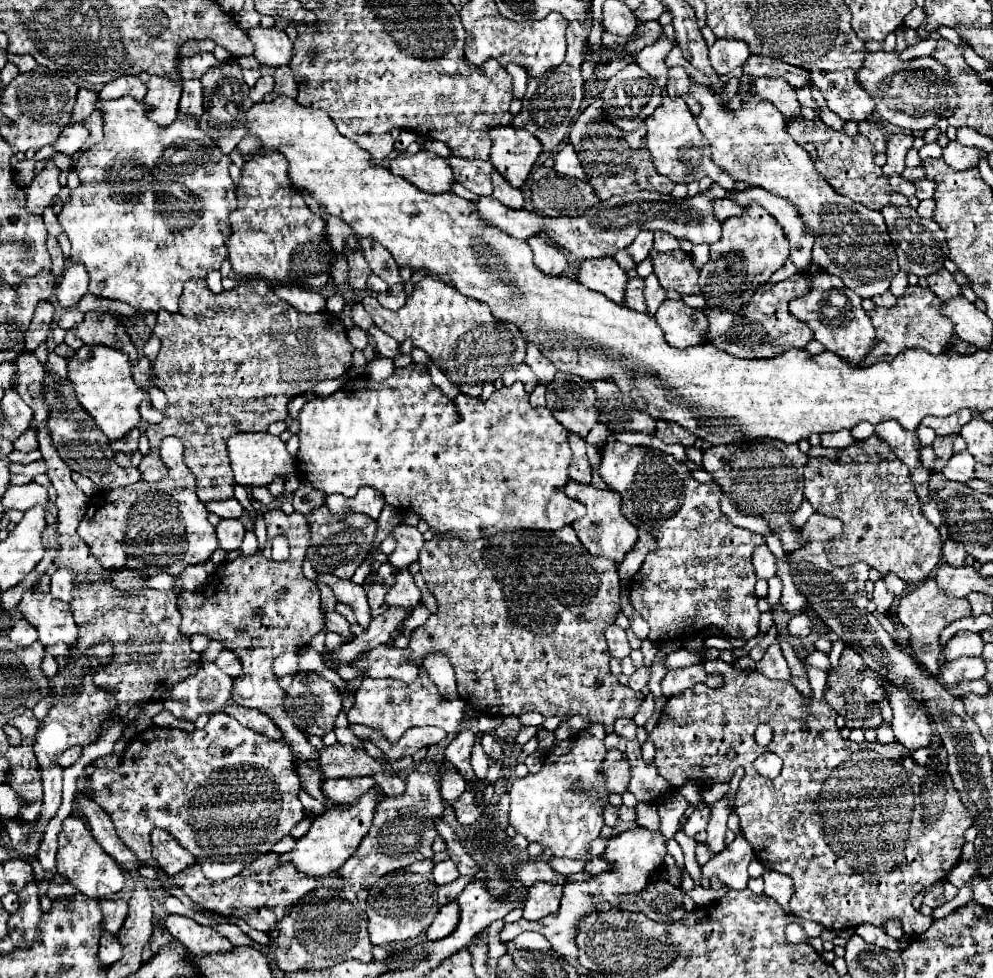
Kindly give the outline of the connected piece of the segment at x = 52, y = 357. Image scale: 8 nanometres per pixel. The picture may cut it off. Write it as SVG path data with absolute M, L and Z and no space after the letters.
M50 353L48 355L48 363L46 363L46 369L48 371L54 371L54 373L58 373L60 375L60 379L64 379L66 377L66 373L68 373L68 361L70 359L66 359L66 357L60 357L58 353Z

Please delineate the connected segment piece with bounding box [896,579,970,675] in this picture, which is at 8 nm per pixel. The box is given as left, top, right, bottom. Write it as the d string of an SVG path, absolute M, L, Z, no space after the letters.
M927 579L900 599L900 603L896 607L896 613L898 613L898 619L910 631L910 643L912 643L912 649L916 653L916 659L932 675L938 675L938 657L940 657L938 635L940 635L940 631L948 623L952 623L952 621L956 621L960 617L968 617L970 615L970 603L968 603L968 599L948 599L946 593L938 587L934 579Z

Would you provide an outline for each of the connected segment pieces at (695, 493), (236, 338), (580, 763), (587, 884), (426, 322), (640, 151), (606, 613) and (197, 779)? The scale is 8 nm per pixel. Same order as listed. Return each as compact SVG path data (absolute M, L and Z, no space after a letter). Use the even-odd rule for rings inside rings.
M606 443L600 451L600 477L610 485L612 491L622 495L622 513L636 527L652 533L658 539L656 551L652 551L638 573L630 579L630 603L648 621L652 643L666 643L684 639L700 633L708 627L724 629L730 637L748 641L758 633L760 609L758 595L754 593L756 575L752 567L754 547L764 545L764 537L736 527L722 511L720 499L722 489L716 483L700 483L692 477L686 463L676 461L652 447L628 445L628 443Z
M262 279L246 283L240 281L232 291L228 291L228 295L213 294L204 280L187 281L180 299L180 311L158 311L154 335L162 341L162 349L152 363L152 371L158 377L156 387L160 387L168 397L168 409L162 423L146 427L150 453L142 459L142 463L146 469L152 469L152 457L160 457L158 449L162 437L176 435L184 443L184 463L196 475L198 499L202 499L202 503L226 501L234 497L236 483L234 475L230 475L230 461L226 459L226 439L240 431L268 431L270 423L286 421L290 399L310 391L324 379L344 375L352 365L354 351L346 337L346 327L336 315L328 311L302 315L286 301L278 299ZM188 297L196 297L196 305L194 301L190 303Z
M588 729L558 741L544 757L538 773L514 779L510 787L510 823L516 831L528 841L550 847L554 857L584 859L590 843L600 835L604 825L602 811L608 805L610 795L600 771L604 757L604 741L596 739Z
M636 829L636 831L624 831L612 839L608 839L606 851L602 853L602 857L610 863L610 869L590 877L588 881L578 881L578 883L566 883L564 885L564 895L562 895L562 905L560 911L556 915L548 915L542 917L538 921L528 921L528 919L520 919L516 923L506 923L500 937L502 941L510 941L516 935L524 933L524 931L536 931L540 935L544 935L550 945L562 955L562 957L578 957L578 945L576 945L576 933L578 933L578 923L590 915L590 911L600 911L602 907L606 909L622 909L622 897L632 897L636 899L638 895L642 895L642 887L646 887L646 883L650 883L652 875L660 869L660 865L664 863L664 855L666 855L666 847L664 847L664 837L660 831L648 831L648 829Z
M424 277L400 311L384 309L372 293L362 297L362 305L386 335L394 337L398 343L412 339L414 345L424 349L432 363L438 365L456 385L484 383L486 367L506 367L524 361L526 339L512 323L494 319L488 305L466 299L456 287L436 277Z
M594 99L592 105L588 105L580 117L570 125L570 143L578 151L578 157L582 161L582 167L586 171L588 183L596 189L602 201L624 195L640 189L658 191L658 193L670 193L674 189L674 181L666 179L664 175L658 175L654 171L654 163L650 159L650 153L646 151L646 127L644 123L622 137L614 137L612 131L618 131L614 123L606 123L602 119L602 101Z
M566 525L562 531L502 531L498 535L490 535L486 539L476 539L474 543L462 543L462 539L454 538L451 535L441 537L434 536L429 541L424 543L424 549L420 551L420 573L424 577L424 581L428 583L432 595L438 601L438 613L430 615L428 621L420 627L416 627L410 635L410 643L405 649L397 648L395 646L388 646L382 644L374 647L372 651L368 651L366 655L360 657L358 663L352 665L334 665L332 661L326 661L328 667L334 667L342 679L354 679L356 671L360 675L366 677L374 677L374 679L402 679L402 681L412 681L417 679L422 662L426 655L430 653L442 653L450 659L454 671L456 671L456 685L458 685L458 693L460 699L468 701L470 705L476 705L484 715L494 715L494 717L506 717L506 715L522 715L524 711L536 711L544 717L552 717L552 715L582 715L582 717L590 717L592 723L602 723L606 727L606 733L612 731L612 725L618 717L634 717L644 695L640 691L632 691L630 687L624 687L618 683L618 679L610 673L608 669L608 661L610 655L606 639L604 639L604 631L608 625L614 623L616 613L620 611L620 601L618 601L618 591L620 591L620 575L618 575L618 567L614 561L608 559L598 559L592 557L580 543L580 539L576 537L574 529L570 525Z
M214 713L214 715L210 715L208 725L204 729L194 729L192 733L186 733L182 729L160 729L160 727L150 727L148 731L136 733L132 737L132 741L128 743L126 751L124 751L120 769L116 769L116 771L96 769L88 777L86 791L90 791L92 799L108 813L108 817L112 819L112 823L116 827L116 833L120 837L120 841L128 849L134 851L134 855L138 857L138 861L146 863L150 859L150 833L152 833L152 829L160 827L160 829L166 829L168 833L172 833L172 837L184 849L188 849L196 857L196 861L200 863L204 875L210 881L224 881L224 879L230 879L232 875L240 873L246 865L250 865L252 861L256 861L256 857L260 857L262 853L268 853L270 847L276 841L280 841L284 835L288 835L292 831L292 827L298 825L302 821L302 817L304 817L304 807L302 807L302 801L298 797L298 793L302 791L302 781L298 777L298 767L296 767L296 763L292 759L292 751L288 749L288 745L284 741L272 741L266 735L260 735L260 733L248 729L248 727L242 727L232 715L226 715L226 713Z

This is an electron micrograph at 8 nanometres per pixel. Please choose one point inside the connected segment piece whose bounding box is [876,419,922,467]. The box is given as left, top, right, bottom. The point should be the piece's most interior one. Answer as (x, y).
(905, 443)

